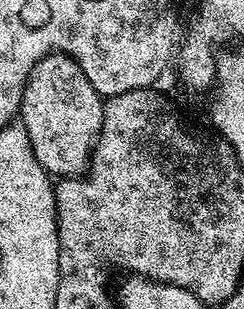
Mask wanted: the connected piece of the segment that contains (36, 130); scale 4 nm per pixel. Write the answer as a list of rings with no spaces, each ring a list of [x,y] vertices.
[[[47,54],[35,65],[27,77],[19,112],[41,168],[59,178],[79,176],[86,171],[101,132],[103,103],[104,99],[89,84],[85,72],[81,72],[68,54]]]

